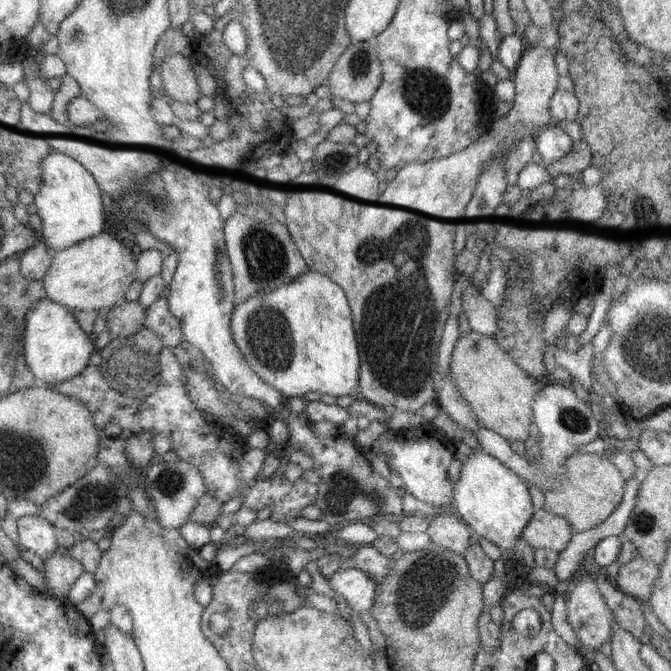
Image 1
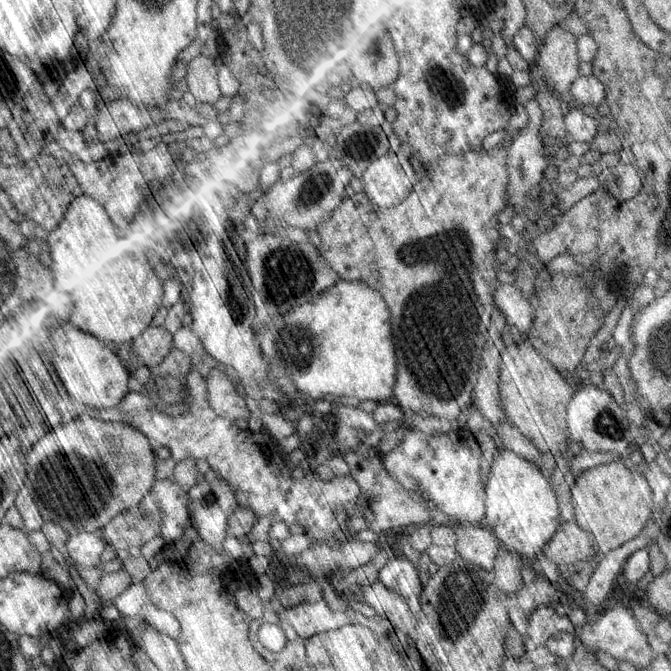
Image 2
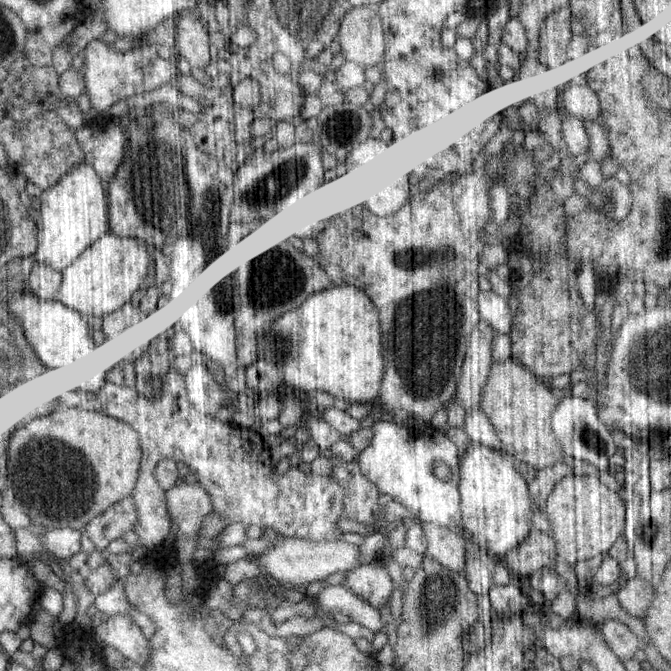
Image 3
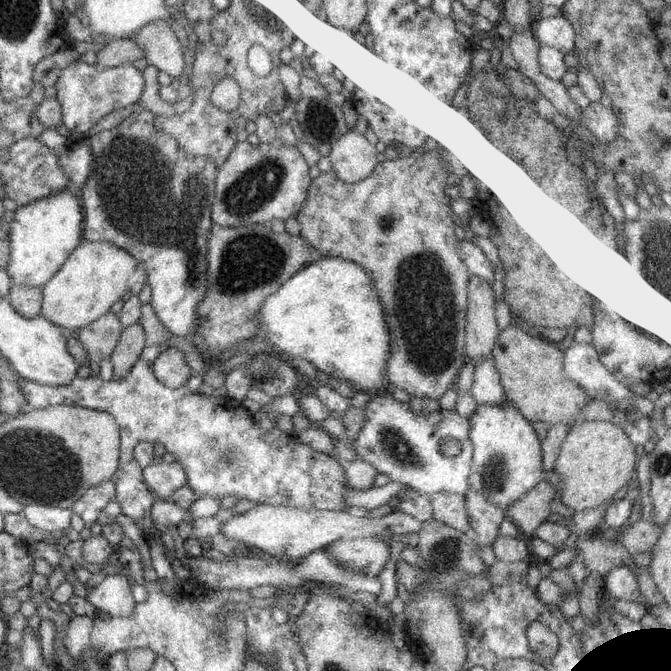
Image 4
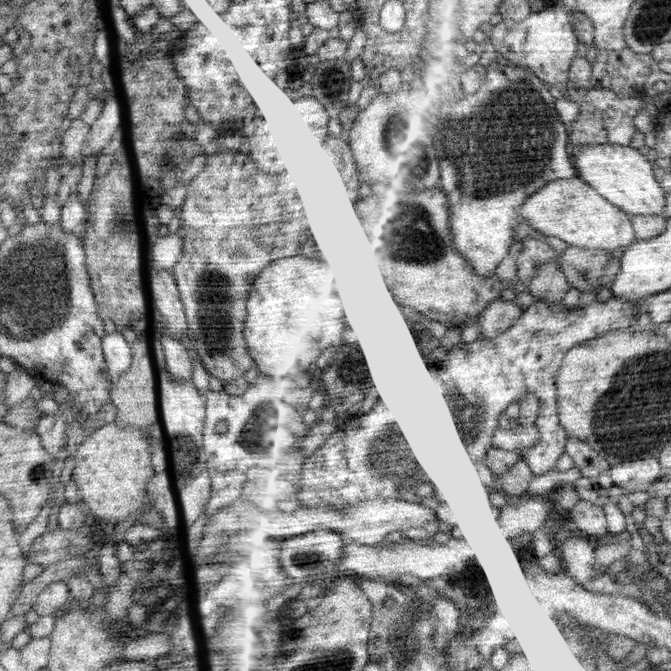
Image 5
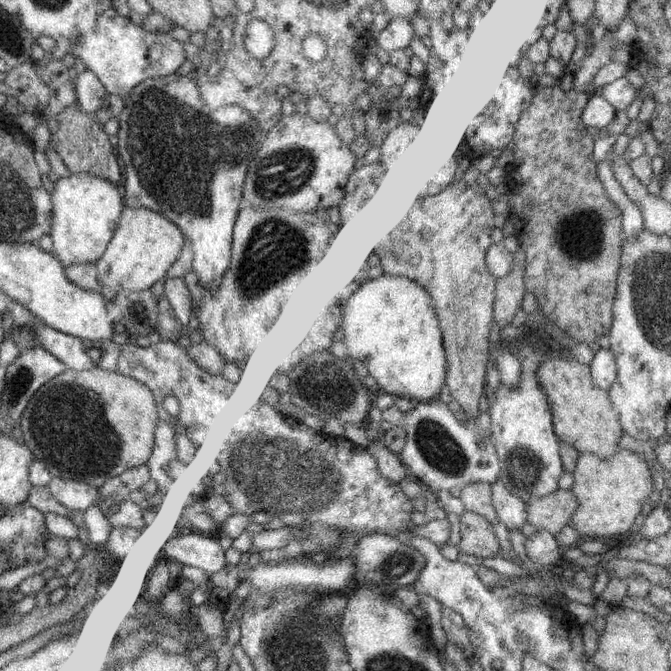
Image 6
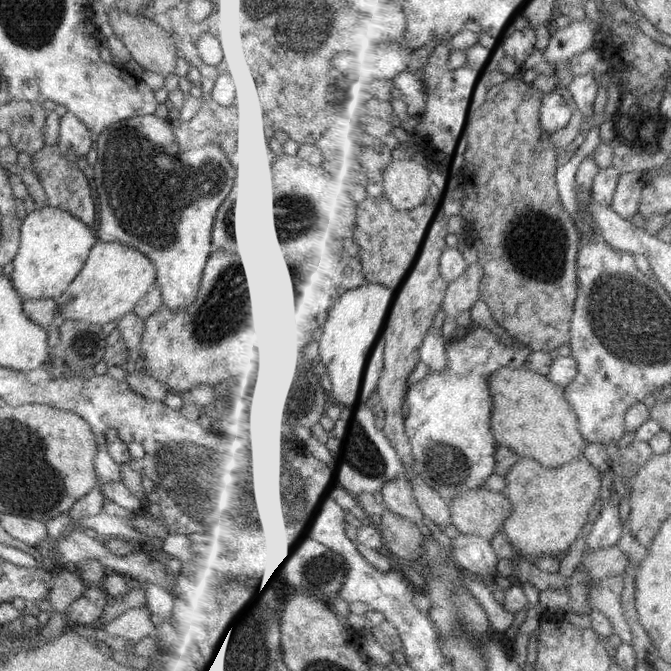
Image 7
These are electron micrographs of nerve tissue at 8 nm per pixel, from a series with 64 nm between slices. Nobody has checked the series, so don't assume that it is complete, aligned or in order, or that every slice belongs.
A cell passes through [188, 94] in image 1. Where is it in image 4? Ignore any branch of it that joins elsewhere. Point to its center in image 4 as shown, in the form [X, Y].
[162, 50]

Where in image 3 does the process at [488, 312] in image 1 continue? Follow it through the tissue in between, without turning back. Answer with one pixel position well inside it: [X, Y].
[493, 308]

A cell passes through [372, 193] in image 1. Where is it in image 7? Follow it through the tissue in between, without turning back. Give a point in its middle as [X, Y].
[405, 181]

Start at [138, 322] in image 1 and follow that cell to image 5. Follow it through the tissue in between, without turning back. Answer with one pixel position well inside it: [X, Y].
[585, 266]

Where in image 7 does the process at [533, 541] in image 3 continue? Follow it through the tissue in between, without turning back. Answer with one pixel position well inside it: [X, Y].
[477, 513]

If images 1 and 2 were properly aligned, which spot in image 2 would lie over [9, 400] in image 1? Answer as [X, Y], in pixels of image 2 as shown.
[66, 432]

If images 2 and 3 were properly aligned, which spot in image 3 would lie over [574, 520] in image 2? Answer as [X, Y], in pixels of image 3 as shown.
[550, 529]

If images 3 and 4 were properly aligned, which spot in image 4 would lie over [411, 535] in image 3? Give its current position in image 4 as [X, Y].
[419, 507]

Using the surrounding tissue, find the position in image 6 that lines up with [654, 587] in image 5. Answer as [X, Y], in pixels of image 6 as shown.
[66, 605]

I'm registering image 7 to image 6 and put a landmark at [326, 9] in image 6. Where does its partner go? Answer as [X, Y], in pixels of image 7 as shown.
[303, 61]

